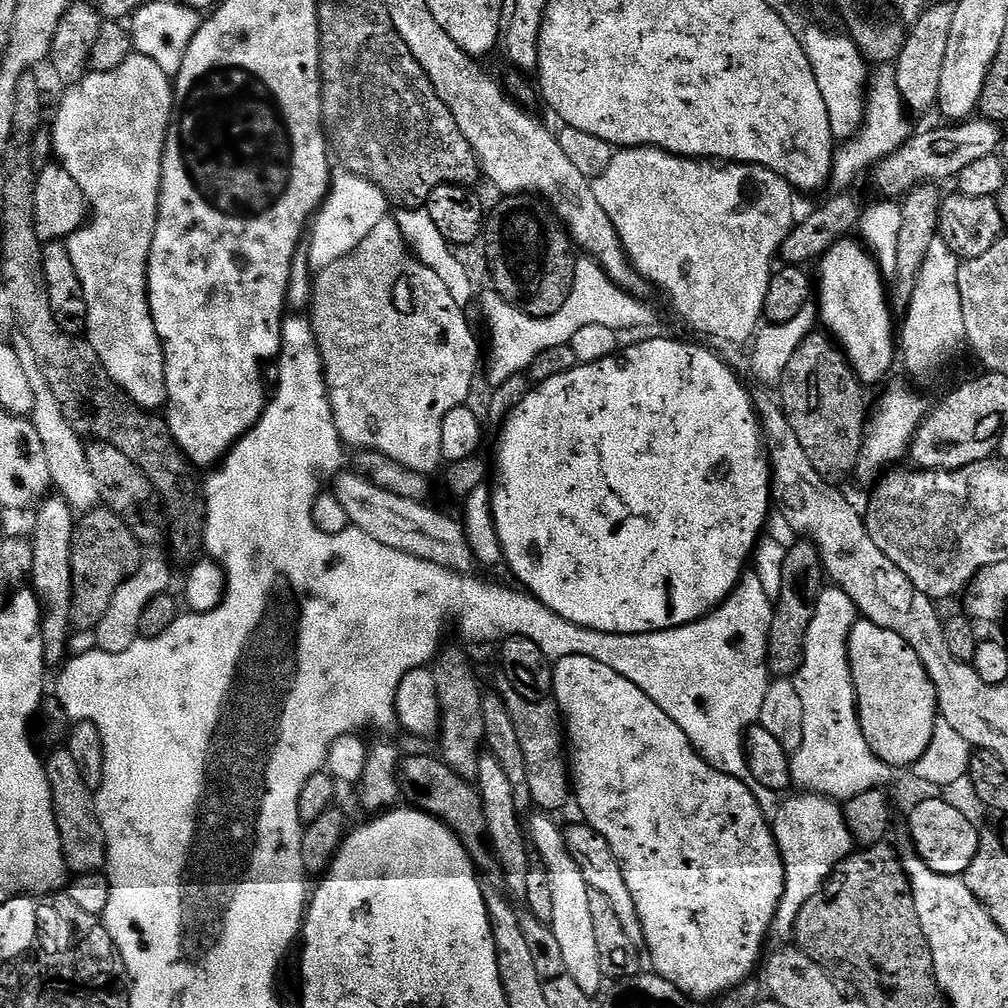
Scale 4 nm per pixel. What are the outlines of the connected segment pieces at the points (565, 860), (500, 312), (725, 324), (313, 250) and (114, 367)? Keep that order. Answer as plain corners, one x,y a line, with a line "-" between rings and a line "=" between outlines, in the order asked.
536,816
527,821
526,836
531,847
542,861
548,872
550,890
553,891
554,912
550,925
550,936
556,939
556,948
560,951
560,960
564,963
563,971
574,982
578,982
587,996
595,997
600,983
606,977
598,962
598,942
594,942
594,921
590,919
590,889
586,878
582,878
582,870
578,870
578,862
570,858
570,850
566,850
564,833
561,825
556,825
548,816
=
591,258
577,259
570,298
566,298
566,306
562,306
558,314
536,320
533,316
522,314
517,308
510,306
494,290
488,290
481,298
480,308
484,311
488,336
492,339
492,349
488,352
488,380
492,386
506,382
508,378
520,373
527,373
536,356
550,351
551,348
568,346
574,334
584,326
599,325
622,330
644,328
652,320
651,310
640,298
618,287
=
622,148
613,151
612,161
610,166
606,166
606,170
602,170
602,174
592,180
592,189
594,190
594,198
598,198
598,206
602,206
602,210
606,212
606,218
610,218
610,222
614,222
614,230
618,230
618,238
622,242
624,251
628,253
629,260
632,261
633,268
644,277
645,281
649,285
657,284
662,291
668,295
668,300
672,303
672,308
693,328
696,332
701,332
704,336
713,336
716,340
725,340
728,344
744,344
747,345
749,341
755,337
758,329
762,324
762,317
764,315
764,303
766,302
766,286
770,286
770,278
772,277
774,271
774,263
772,264
772,259
775,261
777,259
780,247
783,244
783,240
792,232
794,227
794,221
792,218
792,200
794,197
794,189
787,180
778,175
774,170
769,168
763,168
757,164
733,164
731,162
725,163
723,166
717,166
715,163
709,162
707,160
697,160
695,158
689,158
687,156
675,156
669,152
664,152
660,148
=
337,172
337,176
335,173
331,177
328,197
320,205
320,211
310,224
306,248
308,244
308,264
312,270
334,266
338,258
346,258
346,254
353,252
362,242
362,238
366,238
366,234
370,234
370,230
374,230
374,226
378,226
378,222
389,215
390,205
380,188
366,186
366,181
353,172
=
133,54
118,66
118,70
109,72
89,71
84,79
77,84
71,85
67,89
68,93
60,100
60,109
56,112
56,125
52,128
52,144
56,147
55,159
78,182
78,186
84,191
84,197
88,200
90,209
90,219
83,228
70,237
70,251
74,270
78,270
78,278
82,282
84,291
84,301
88,311
88,322
86,325
86,339
98,354
102,366
108,372
110,379
116,383
125,394
130,397
140,408
149,410
160,410
165,407
168,395
166,394
166,374
164,373
164,351
160,345
158,334
152,325
152,315
148,305
148,251
154,238
156,229
156,219
158,218
158,202
160,201
160,166
162,164
162,154
164,153
164,143
168,137
168,126
174,120
174,84
173,81
159,69
156,62
150,62
150,58
139,54

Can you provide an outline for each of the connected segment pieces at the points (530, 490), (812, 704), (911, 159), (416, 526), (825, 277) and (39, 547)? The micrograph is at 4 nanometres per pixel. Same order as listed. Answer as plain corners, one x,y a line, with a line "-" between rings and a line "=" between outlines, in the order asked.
644,340
641,344
632,344
628,349
617,351
615,355
602,358
593,364
577,363
569,372
560,372
549,380
544,380
540,385
533,387
522,398
521,404
509,413
499,429
500,445
496,448
496,468
494,464
494,480
496,476
496,488
492,492
492,513
498,530
500,545
504,551
503,563
521,580
523,587
531,595
554,610
562,618
574,622
583,628
598,630
599,632
613,632
614,634
646,634
647,632
661,632
667,628
680,628
683,624
692,624
695,620
703,620
710,612
715,612
725,600
731,596
736,585
741,583
744,567
750,564
750,557
757,547
760,539
760,531
768,520
768,504
772,499
772,470
768,463
766,451
766,437
762,431
759,415
756,411
753,393
744,389
744,384
732,373
728,364
723,364
714,353
700,344
687,344
684,340
=
828,586
823,589
822,598
816,601
816,609
804,639
804,661
794,677
798,698
802,698
802,746
791,757
792,784
805,792
815,792
837,802
847,802
866,790
883,789
890,783
895,807
900,811
911,810
934,796
934,786
924,778
919,778
912,768
891,768
874,750
862,734
860,713
856,710
856,687
852,681
852,668
848,665
848,639
850,630
858,619
856,603
841,588
=
969,118
963,122
949,123
947,126
949,128
936,128
933,132
917,131
897,152
874,166
872,175
885,199
903,198
918,184
941,182
940,180
955,181
962,174
962,170
966,170
966,166
1001,151
1001,125
995,120
=
354,470
341,471
333,480
336,481
330,488
331,495
336,496
342,506
346,506
349,525
355,531
370,534
370,538
382,542
382,546
402,550
408,556
434,562
453,572
471,573
471,568
474,568
472,551
466,542
464,525
459,519
451,520
446,513
431,508
431,503
410,502
410,498
398,498
398,494
378,490
378,486
370,486
370,482
366,482
366,478
=
845,238
832,244
818,260
818,316
848,357
848,364
861,384
871,386
882,383
891,374
892,363
898,360
898,344
894,339
894,328
892,332
893,309
886,284
884,288
885,273
875,255
859,239
852,239
=
52,494
35,509
36,529
30,533
33,548
33,566
30,584
40,600
42,615
42,650
44,663
49,669
56,670
65,663
68,651
68,637
73,631
70,618
72,605
72,530
74,513
63,495

